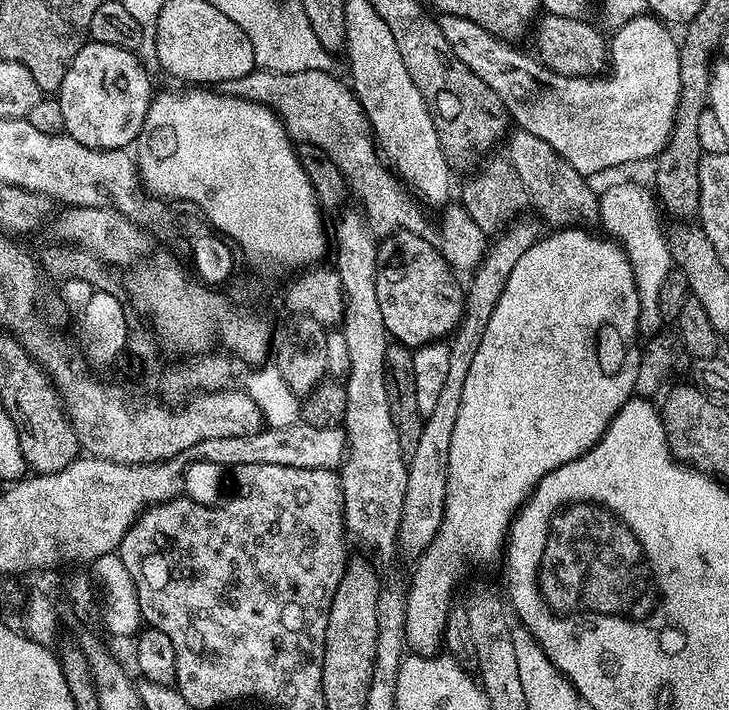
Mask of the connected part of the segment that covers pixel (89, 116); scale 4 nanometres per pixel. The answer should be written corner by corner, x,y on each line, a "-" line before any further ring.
89,42
82,46
82,50
78,50
74,62
70,62
66,70
66,78
62,78
58,99
62,106
64,132
78,142
82,142
82,146
127,149
135,145
154,95
152,80
148,77
147,70
144,69
143,62
145,61
136,55
137,53
131,48
110,46
102,42

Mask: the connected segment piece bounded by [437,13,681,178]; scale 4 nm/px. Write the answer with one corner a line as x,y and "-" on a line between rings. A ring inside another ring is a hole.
439,13
437,20
439,29
454,54
498,94
513,123
521,131
534,134
553,146
555,152
569,162
580,176
590,178
592,174
608,168
648,158
652,160
665,148
673,130
678,94
681,92
680,49
677,39
674,40
669,32
671,29
655,15
633,16
627,23
615,29
615,35
608,42
607,74
595,77
554,74
535,55
518,50
517,45
497,38
470,19

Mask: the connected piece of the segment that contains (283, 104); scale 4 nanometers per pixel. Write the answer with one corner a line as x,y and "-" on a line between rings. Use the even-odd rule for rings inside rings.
255,68
242,78
226,82
224,90
227,95
241,96
243,100
253,100
271,108
284,121
284,128
293,141
326,150
326,154
330,154
330,158
342,170
353,195
356,194
373,237
383,238
401,230
421,234
429,231
424,221
425,209
382,159
366,114
355,92
345,81
338,80
324,68
294,72

